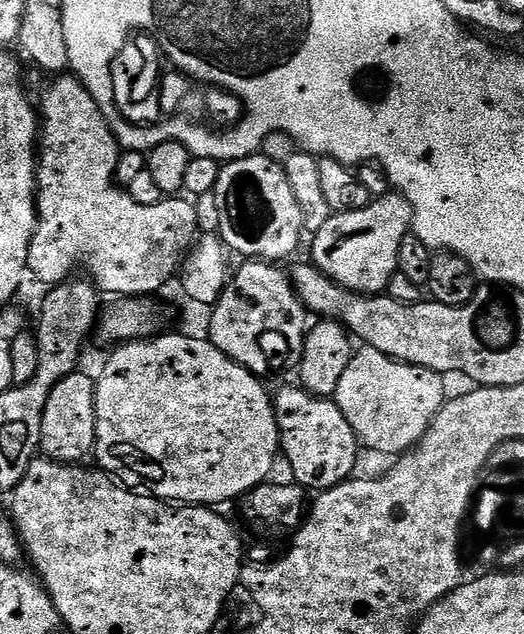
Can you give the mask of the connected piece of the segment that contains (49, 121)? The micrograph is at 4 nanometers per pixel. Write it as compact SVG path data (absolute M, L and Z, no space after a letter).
M62 74L57 77L58 80L46 93L42 96L42 108L40 104L40 143L36 148L36 203L38 206L38 221L36 222L36 230L32 234L32 242L28 250L28 262L26 267L31 277L35 276L40 283L45 286L53 286L56 284L65 284L67 280L75 275L77 268L86 268L85 275L103 293L115 292L118 298L150 298L158 292L170 279L179 275L183 261L187 257L187 253L194 247L196 237L199 235L198 219L196 218L196 210L193 203L189 199L178 200L182 198L164 198L156 206L140 206L140 202L136 202L130 197L129 191L125 187L119 186L114 179L114 171L118 165L120 155L120 145L114 138L108 122L104 118L102 111L92 98L91 94L83 85L77 76L73 74Z

